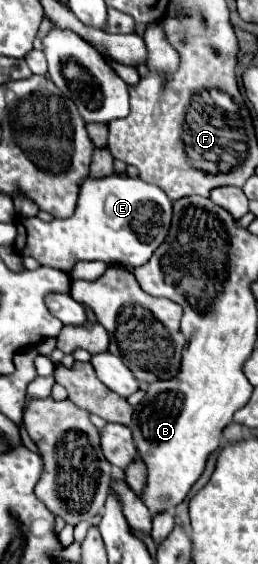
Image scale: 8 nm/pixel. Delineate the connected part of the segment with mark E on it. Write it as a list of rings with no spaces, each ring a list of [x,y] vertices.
[[[114,173],[100,179],[86,177],[82,181],[76,213],[72,217],[52,219],[50,223],[38,217],[16,219],[16,253],[20,257],[32,257],[40,265],[48,265],[64,273],[70,273],[78,261],[104,261],[140,267],[168,235],[172,201],[156,185],[138,177]]]

